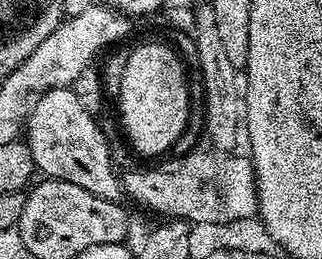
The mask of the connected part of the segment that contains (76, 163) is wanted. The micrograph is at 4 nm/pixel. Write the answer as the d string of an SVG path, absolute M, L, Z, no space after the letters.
M52 87L35 100L26 124L26 142L41 176L70 181L98 197L119 200L122 179L112 164L108 139L96 122L97 116L82 109L71 87Z

